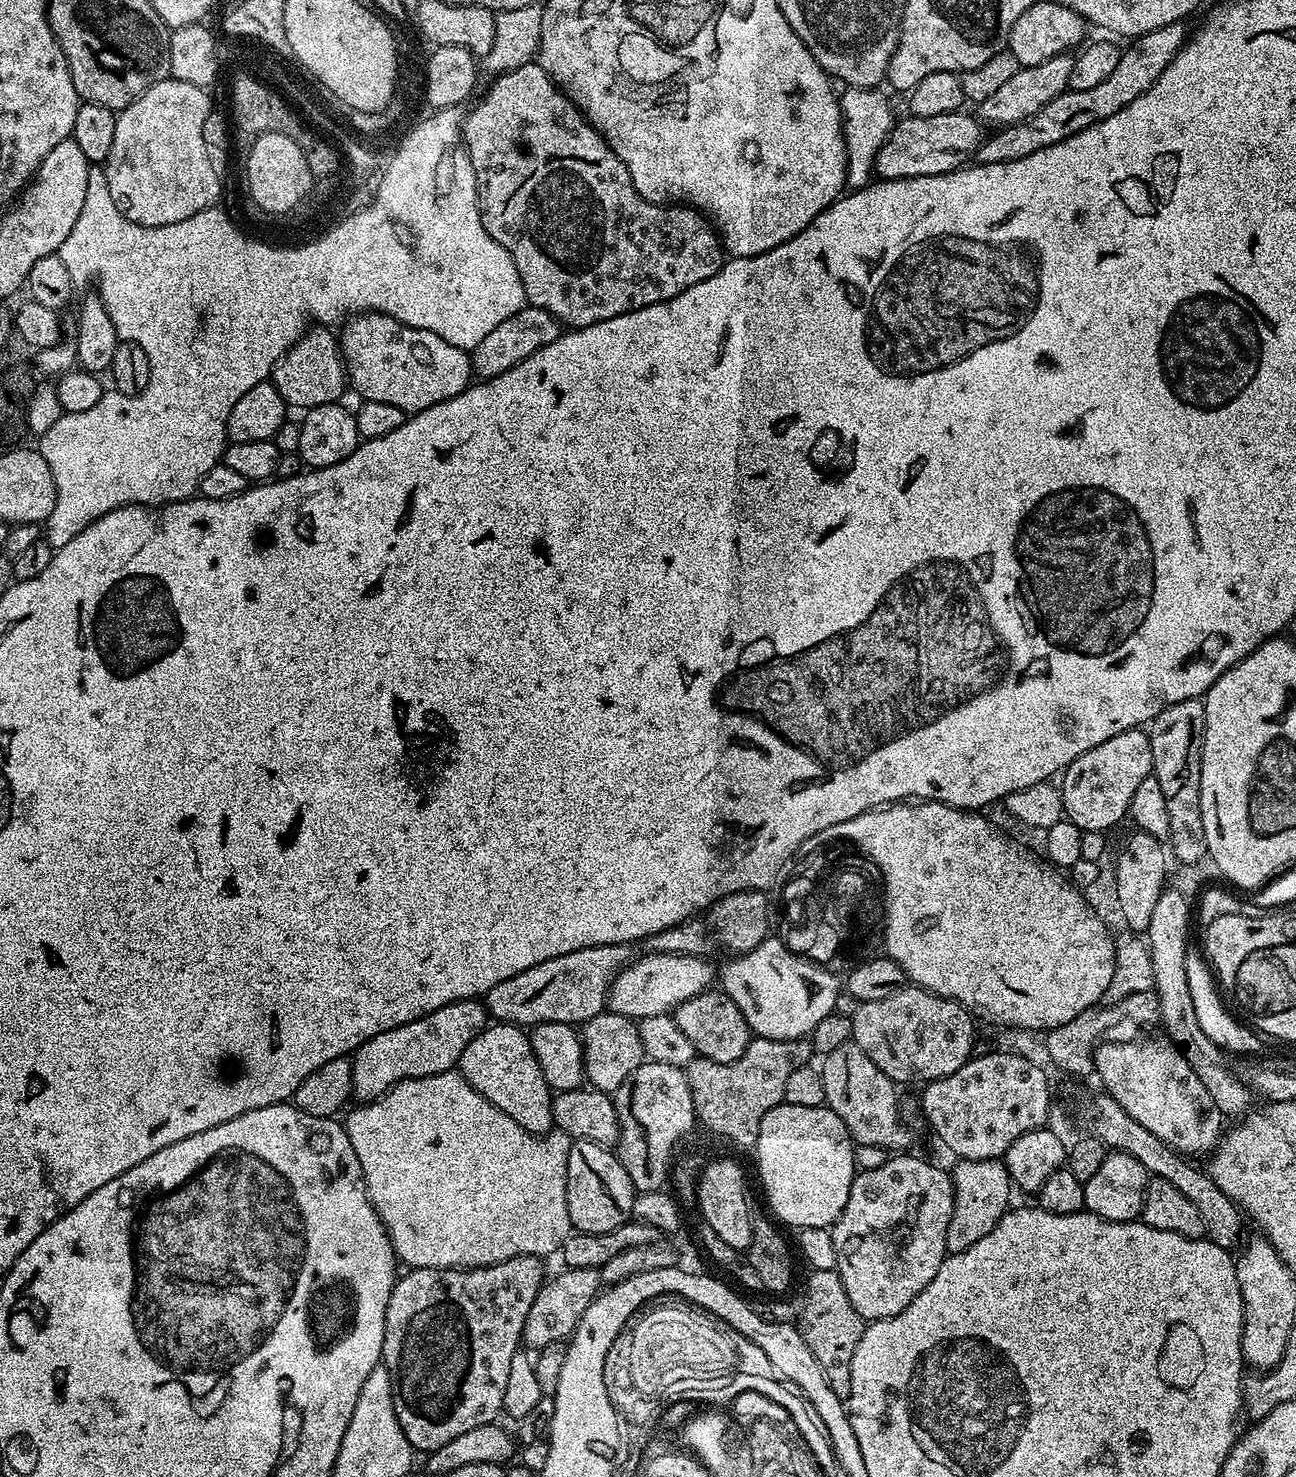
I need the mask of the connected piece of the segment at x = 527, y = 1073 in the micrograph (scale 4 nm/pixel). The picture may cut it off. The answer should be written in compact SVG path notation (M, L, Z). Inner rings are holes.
M489 1023L462 1050L462 1058L458 1071L464 1075L466 1082L486 1098L502 1114L510 1114L518 1126L534 1136L543 1136L553 1131L552 1097L546 1078L542 1074L542 1066L538 1066L538 1058L534 1058L534 1050L528 1041L528 1032L519 1024Z

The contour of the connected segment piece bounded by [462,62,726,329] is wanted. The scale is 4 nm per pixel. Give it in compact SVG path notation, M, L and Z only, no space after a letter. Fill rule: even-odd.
M540 63L523 64L509 72L499 73L493 80L496 81L493 82L492 89L485 94L484 100L478 101L476 109L465 115L462 125L464 146L468 149L468 157L474 166L482 226L486 234L494 238L494 242L498 242L511 254L514 266L522 278L524 299L531 307L546 310L556 317L561 325L569 329L585 328L591 324L618 318L622 314L630 314L634 310L642 310L651 304L674 298L682 294L682 290L710 278L710 274L720 269L720 265L726 259L726 252L722 247L721 237L714 231L713 225L691 206L652 204L646 198L642 198L642 194L634 190L634 182L626 166L618 158L618 154L610 150L608 143L599 132L593 130L591 124L584 119L580 109L570 103L568 97L560 91L559 86L548 77L546 70L542 70Z

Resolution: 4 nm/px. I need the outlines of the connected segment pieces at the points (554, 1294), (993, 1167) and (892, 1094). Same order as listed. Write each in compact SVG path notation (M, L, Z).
M566 1268L564 1272L552 1278L549 1277L538 1292L530 1313L523 1324L523 1343L539 1350L548 1345L557 1344L569 1339L575 1332L581 1315L585 1313L586 1306L598 1296L602 1281L597 1268Z
M960 1160L956 1172L951 1173L954 1190L954 1212L946 1230L946 1246L949 1253L958 1254L981 1238L986 1238L994 1226L1009 1211L1008 1199L1014 1193L1014 1185L1006 1166L1000 1160Z
M851 1042L840 1044L819 1065L822 1074L822 1086L826 1086L826 1107L842 1122L846 1122L846 1130L852 1135L852 1142L857 1146L878 1146L889 1150L908 1150L912 1140L906 1129L900 1125L900 1108L896 1105L897 1085L858 1045Z

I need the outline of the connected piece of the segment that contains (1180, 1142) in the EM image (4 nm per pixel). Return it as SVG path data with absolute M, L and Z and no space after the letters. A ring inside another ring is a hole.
M1116 1038L1113 1044L1104 1044L1100 1049L1098 1047L1095 1049L1094 1076L1104 1083L1101 1084L1103 1091L1112 1096L1114 1102L1118 1102L1118 1106L1122 1106L1122 1110L1126 1110L1126 1114L1130 1114L1130 1118L1138 1122L1138 1126L1146 1126L1150 1134L1162 1138L1162 1142L1166 1142L1177 1152L1181 1154L1211 1153L1222 1136L1222 1128L1220 1132L1222 1117L1206 1086L1202 1086L1198 1074L1194 1074L1194 1070L1188 1065L1184 1053L1179 1052L1171 1042L1159 1044L1156 1040L1148 1040L1144 1048L1140 1044L1127 1043L1130 1043L1127 1039Z

